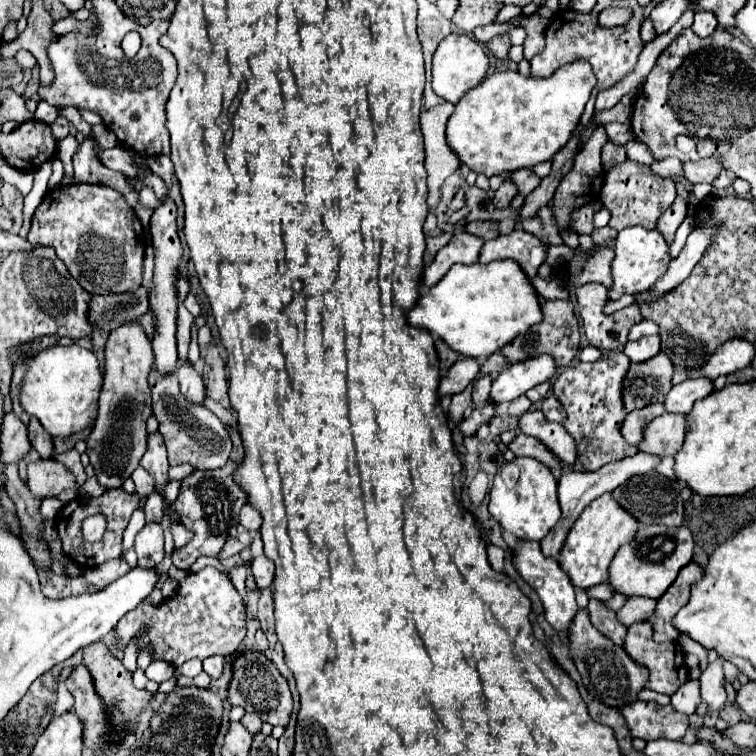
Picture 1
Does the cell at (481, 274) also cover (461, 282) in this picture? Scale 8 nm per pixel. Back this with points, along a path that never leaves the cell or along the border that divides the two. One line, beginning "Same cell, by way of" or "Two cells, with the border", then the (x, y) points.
Same cell, by way of (471, 278)

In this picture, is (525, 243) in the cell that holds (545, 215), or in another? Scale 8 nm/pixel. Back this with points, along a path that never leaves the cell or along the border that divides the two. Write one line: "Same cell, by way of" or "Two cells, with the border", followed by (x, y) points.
Two cells, with the border (519, 226), (527, 232), (534, 234), (539, 240), (548, 245)

